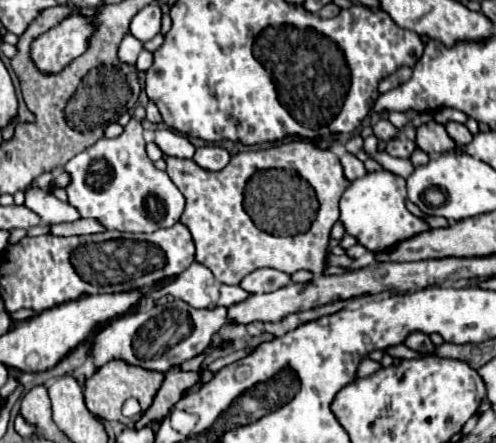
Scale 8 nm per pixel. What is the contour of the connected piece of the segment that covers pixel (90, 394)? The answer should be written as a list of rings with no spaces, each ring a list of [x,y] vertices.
[[[113,359],[109,363],[101,365],[91,377],[87,377],[85,387],[83,387],[85,405],[99,419],[105,419],[105,421],[123,421],[123,423],[129,423],[131,425],[131,419],[125,419],[121,415],[123,401],[129,399],[129,397],[135,397],[141,403],[143,411],[149,409],[155,393],[159,391],[161,383],[163,383],[163,379],[165,379],[163,373],[141,369],[141,367],[133,367],[133,365],[129,365],[129,363],[121,361],[121,359]]]

